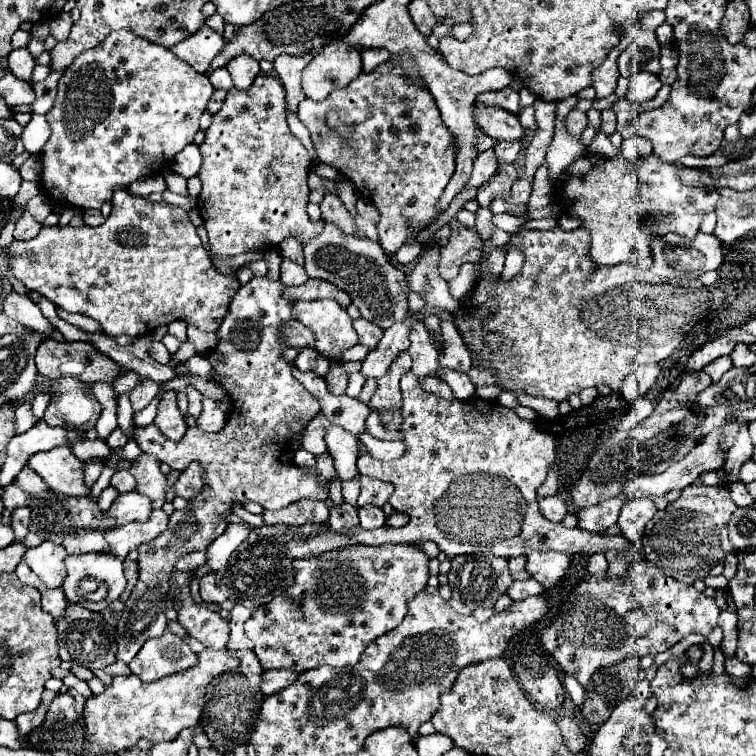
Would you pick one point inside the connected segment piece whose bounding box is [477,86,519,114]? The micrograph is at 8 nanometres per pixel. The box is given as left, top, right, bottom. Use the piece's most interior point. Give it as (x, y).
(508, 99)

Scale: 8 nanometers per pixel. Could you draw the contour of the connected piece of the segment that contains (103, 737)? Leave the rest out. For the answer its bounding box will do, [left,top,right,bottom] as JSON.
[85,650,239,754]

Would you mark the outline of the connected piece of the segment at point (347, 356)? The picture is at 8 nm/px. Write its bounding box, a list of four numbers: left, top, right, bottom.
[341,344,369,362]

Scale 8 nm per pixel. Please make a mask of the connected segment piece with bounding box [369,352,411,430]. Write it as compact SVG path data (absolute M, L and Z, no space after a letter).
M403 352L387 370L385 376L377 380L377 392L369 402L369 408L373 412L385 412L393 410L393 418L387 424L389 430L399 430L401 428L401 414L399 414L399 404L401 404L401 390L399 390L399 380L403 374L411 370L411 356L409 352Z

